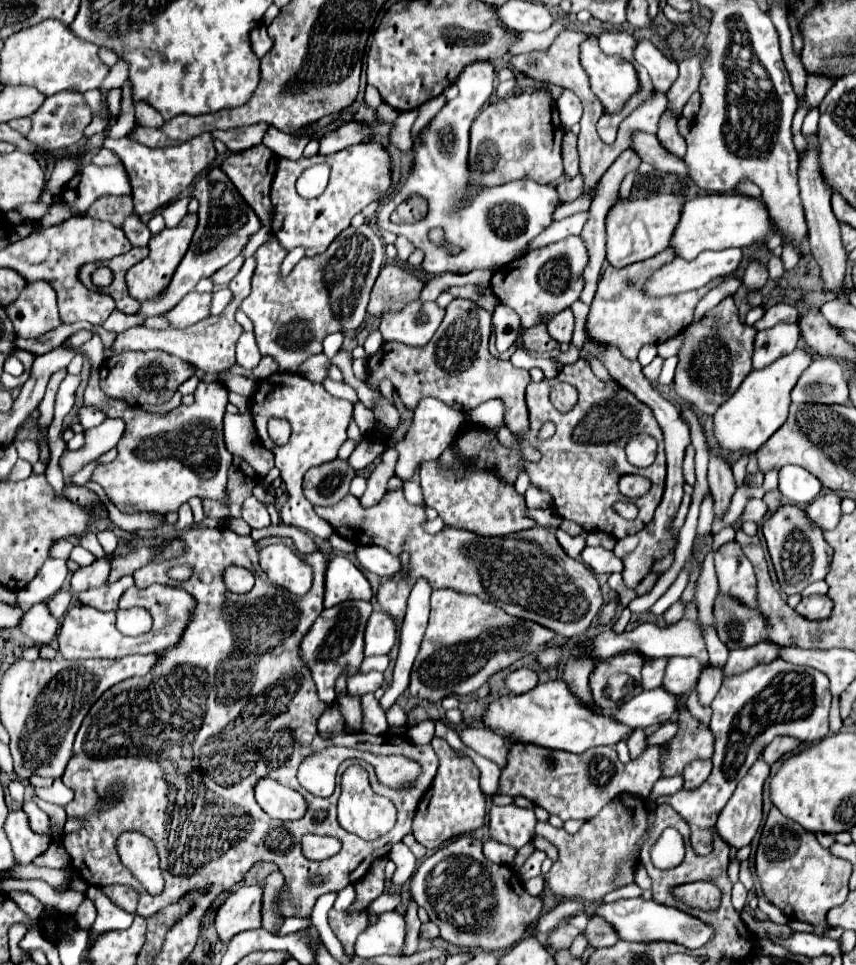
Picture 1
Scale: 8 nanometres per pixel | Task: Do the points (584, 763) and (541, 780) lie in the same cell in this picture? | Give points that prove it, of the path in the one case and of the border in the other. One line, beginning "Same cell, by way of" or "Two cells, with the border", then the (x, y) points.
Same cell, by way of (548, 780)

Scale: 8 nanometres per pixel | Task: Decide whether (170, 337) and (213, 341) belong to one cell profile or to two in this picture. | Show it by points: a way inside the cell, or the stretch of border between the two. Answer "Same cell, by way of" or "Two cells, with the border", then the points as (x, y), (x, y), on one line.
Same cell, by way of (192, 339)

